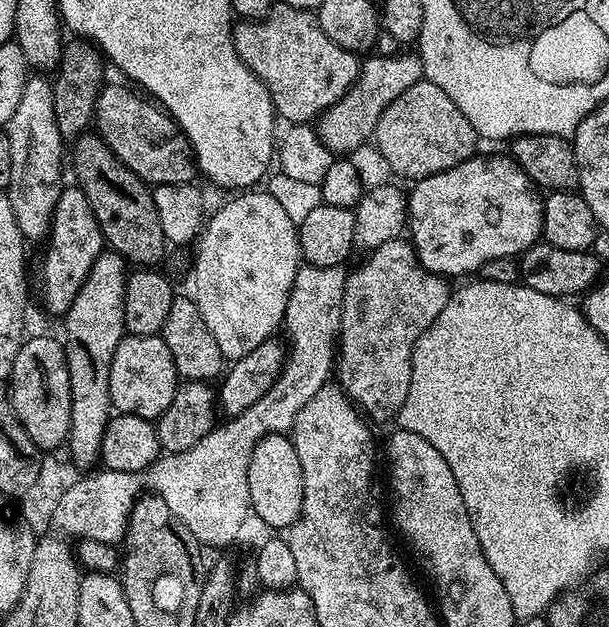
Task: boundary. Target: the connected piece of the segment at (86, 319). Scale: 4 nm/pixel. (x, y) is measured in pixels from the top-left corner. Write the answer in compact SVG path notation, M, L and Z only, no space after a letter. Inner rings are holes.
M103 252L95 264L79 296L64 317L63 345L69 361L71 376L71 428L67 451L72 465L81 472L89 472L98 465L101 437L114 413L109 381L111 360L127 331L124 324L124 290L127 263L119 254Z

